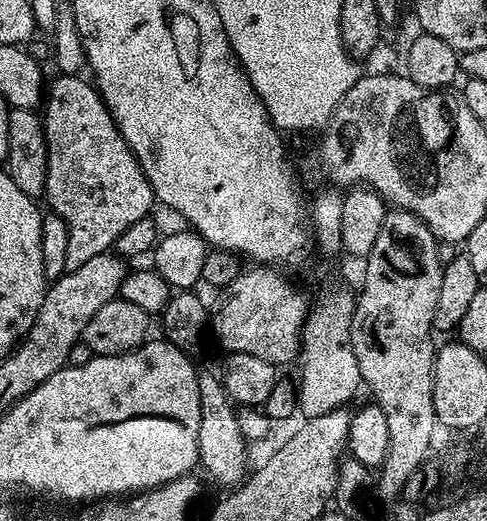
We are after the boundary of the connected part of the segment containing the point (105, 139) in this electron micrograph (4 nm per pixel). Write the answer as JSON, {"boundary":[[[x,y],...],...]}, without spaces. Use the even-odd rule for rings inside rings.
{"boundary":[[[60,73],[58,77],[52,82],[50,79],[45,90],[45,101],[41,106],[43,131],[47,141],[45,202],[51,205],[48,207],[57,216],[61,216],[61,220],[65,220],[65,228],[69,228],[69,253],[65,260],[68,271],[81,268],[81,264],[85,264],[85,260],[93,260],[93,256],[108,253],[121,232],[129,228],[129,224],[137,224],[137,220],[152,213],[151,202],[156,201],[156,196],[139,161],[121,136],[113,116],[107,111],[98,89],[79,74]]]}

